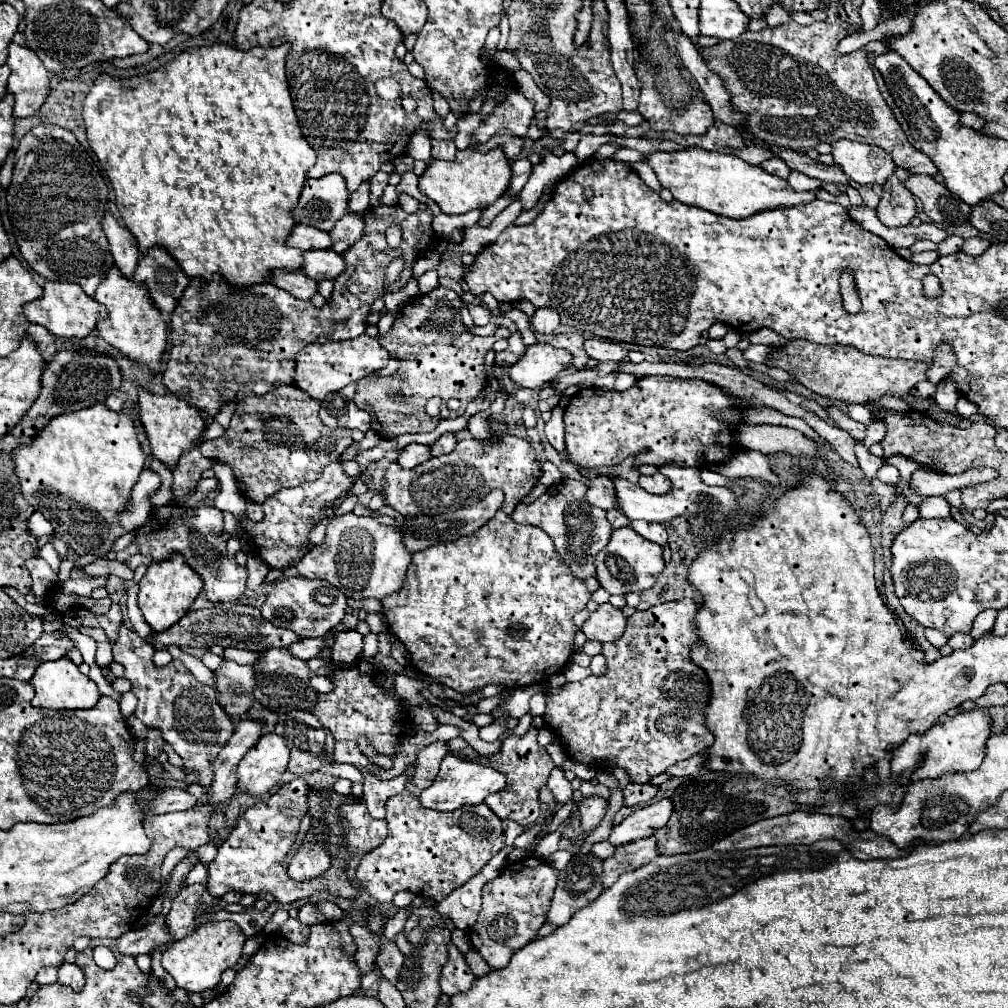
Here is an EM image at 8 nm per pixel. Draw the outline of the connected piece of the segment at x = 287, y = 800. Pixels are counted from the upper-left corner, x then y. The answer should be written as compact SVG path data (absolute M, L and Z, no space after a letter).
M296 778L290 784L282 786L276 794L266 796L264 802L256 802L242 812L226 842L218 846L216 858L208 864L208 892L212 896L218 898L218 892L267 892L282 904L308 900L310 896L326 890L332 896L348 900L354 900L358 896L358 888L354 888L348 880L346 860L340 858L332 858L332 866L324 874L308 882L298 882L288 876L286 856L296 840L300 822L306 816L306 790L306 780Z

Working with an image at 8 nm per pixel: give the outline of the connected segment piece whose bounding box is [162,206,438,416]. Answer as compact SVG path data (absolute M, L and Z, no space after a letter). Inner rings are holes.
M378 206L374 210L364 212L366 218L366 228L368 232L352 246L352 250L346 250L344 260L348 264L348 268L342 272L342 290L336 288L332 292L332 300L326 302L324 308L314 308L312 302L304 302L294 298L292 294L288 294L286 290L274 286L274 284L254 284L248 288L234 288L230 284L224 284L220 280L220 276L214 276L214 280L210 282L210 286L198 286L202 284L202 280L192 280L190 286L186 288L182 300L178 302L178 310L176 310L176 322L180 322L180 326L184 324L184 314L186 314L186 330L184 332L174 332L170 334L170 348L168 348L168 362L166 362L166 372L162 374L166 388L186 400L186 402L194 402L194 406L210 416L216 416L220 412L220 408L226 402L240 402L242 398L250 396L250 394L266 394L266 390L272 390L274 384L272 382L284 382L284 384L292 384L294 382L294 366L296 360L294 356L306 346L306 344L314 344L314 342L330 342L330 340L350 340L356 338L360 334L364 334L366 328L366 314L372 306L372 302L376 298L382 298L386 288L384 288L384 276L386 276L386 266L402 256L406 260L406 266L414 266L414 262L420 258L420 254L424 254L426 250L430 250L436 242L438 242L438 234L434 234L432 228L432 212L414 212L414 214L406 214L400 206ZM392 224L402 226L402 244L400 248L392 250L386 244L386 228L390 228Z

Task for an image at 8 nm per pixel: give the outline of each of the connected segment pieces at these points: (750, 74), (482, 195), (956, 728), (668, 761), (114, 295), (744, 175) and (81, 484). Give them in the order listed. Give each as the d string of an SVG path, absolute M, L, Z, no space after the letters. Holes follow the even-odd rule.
M790 20L778 28L764 28L760 32L744 32L736 40L722 40L718 46L700 48L702 58L706 64L720 74L726 82L726 88L732 94L732 104L748 112L748 134L764 144L776 144L782 148L792 148L796 152L804 152L806 148L814 148L820 142L836 142L840 138L848 138L854 142L864 142L886 150L894 164L912 172L912 174L928 174L936 176L938 168L930 158L918 152L904 136L900 124L896 122L892 110L884 102L882 94L878 92L874 72L868 66L866 54L882 54L888 50L886 42L870 42L864 48L852 54L838 54L836 46L846 36L846 28L834 26L828 22L814 22L810 26L800 26Z
M474 148L460 150L456 154L454 162L446 160L432 160L420 178L418 188L432 198L442 212L446 214L466 214L470 210L484 210L492 206L510 186L510 160L500 148L494 148L490 152L478 152Z
M966 710L950 714L946 720L936 722L924 736L910 736L892 756L892 774L894 778L908 768L914 768L910 780L938 778L946 772L970 772L978 768L984 760L986 740L992 736L992 716L988 710ZM918 752L924 752L924 766L918 770Z
M682 598L636 612L628 618L622 638L604 644L602 654L608 667L602 676L588 676L564 684L560 692L546 694L544 720L558 736L568 756L590 766L622 766L632 782L646 784L672 764L704 752L710 742L714 742L714 736L702 722L702 708L706 708L710 684L706 682L702 668L690 660L690 650L698 644L698 636L694 636L696 610L698 606L694 600Z
M114 266L110 270L110 274L106 276L106 280L102 280L102 284L98 286L94 300L104 304L108 310L108 316L100 318L100 322L96 326L98 334L112 348L116 348L124 358L140 362L142 366L146 366L158 374L160 366L162 366L162 356L166 350L168 328L166 328L166 322L162 320L162 314L158 314L158 308L148 300L146 288L124 278L118 272L118 268Z
M686 148L680 152L654 152L646 158L646 162L654 168L660 184L668 188L682 204L698 206L734 220L748 218L764 210L792 208L816 200L816 192L796 192L786 180L768 174L760 166L752 166L734 154Z
M94 404L80 412L62 414L52 418L50 424L38 432L38 438L34 438L30 446L18 446L14 452L14 462L24 498L44 514L58 538L62 538L68 548L72 548L78 556L94 554L96 558L104 558L108 552L112 552L114 542L124 534L118 514L132 498L132 488L144 470L144 452L136 438L130 416L112 412L104 404Z

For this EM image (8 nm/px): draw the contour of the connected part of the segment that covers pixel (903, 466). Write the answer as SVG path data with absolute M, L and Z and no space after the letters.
M892 456L886 459L886 464L896 466L900 471L900 478L903 480L911 480L913 472L922 468L917 463L904 456Z

